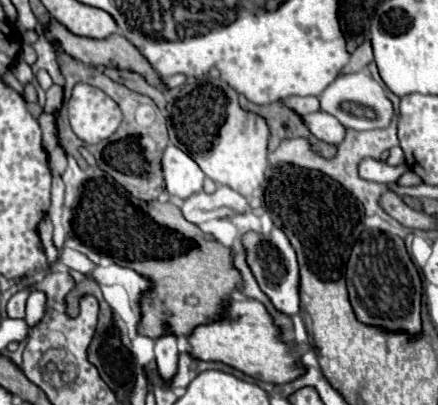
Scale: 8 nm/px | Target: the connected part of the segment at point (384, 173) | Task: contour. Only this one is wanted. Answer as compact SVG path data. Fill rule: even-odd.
M362 159L358 165L358 175L366 181L374 181L374 183L388 183L388 181L398 181L404 173L408 171L408 167L402 165L388 165L384 161L378 159Z

